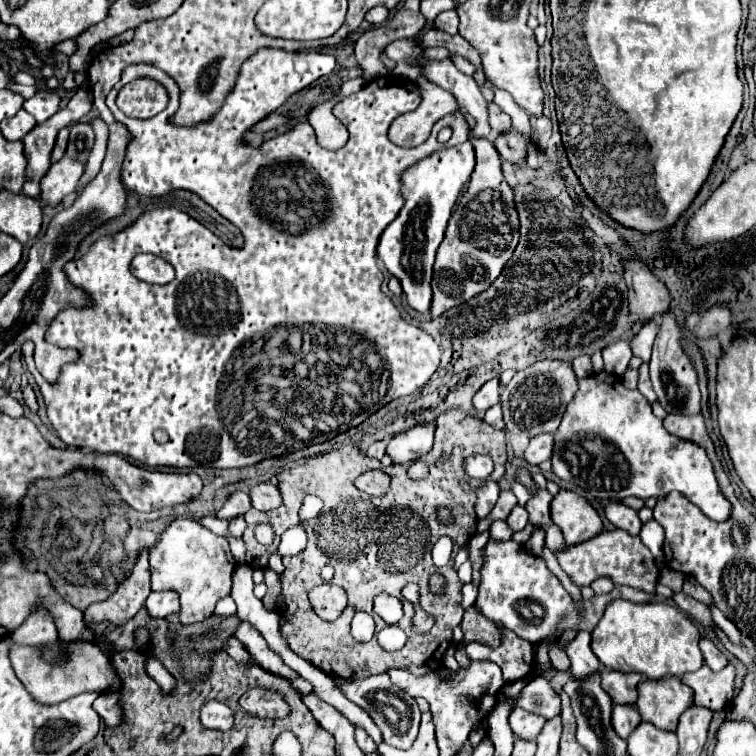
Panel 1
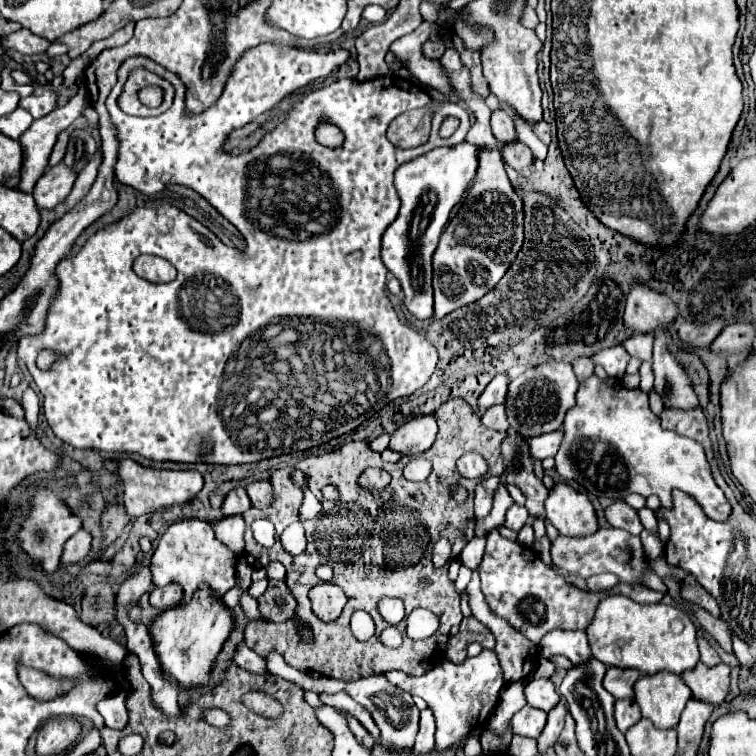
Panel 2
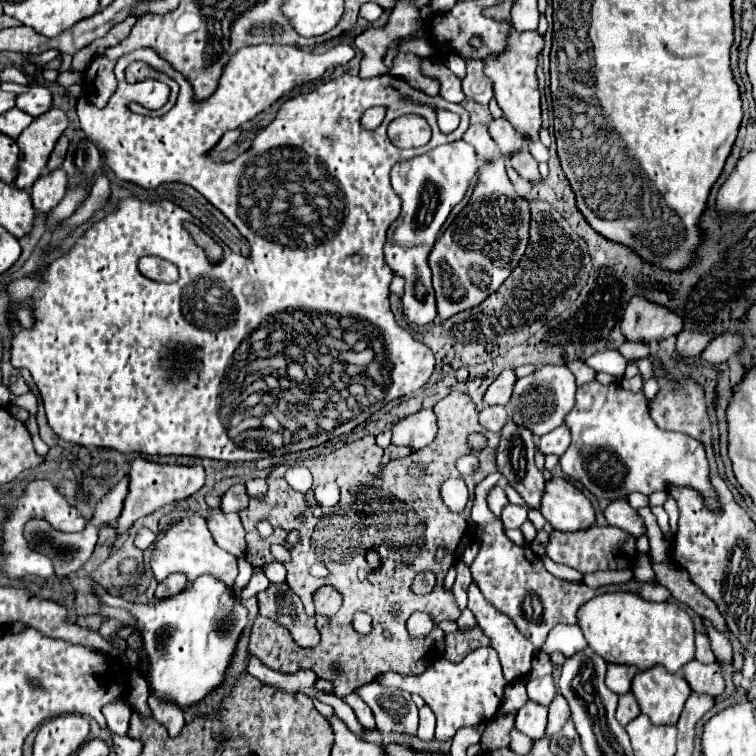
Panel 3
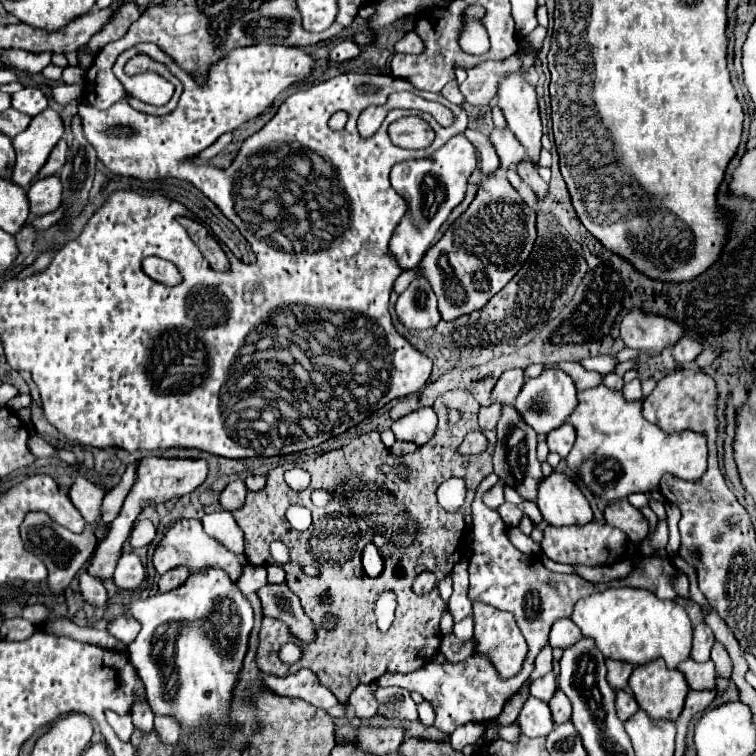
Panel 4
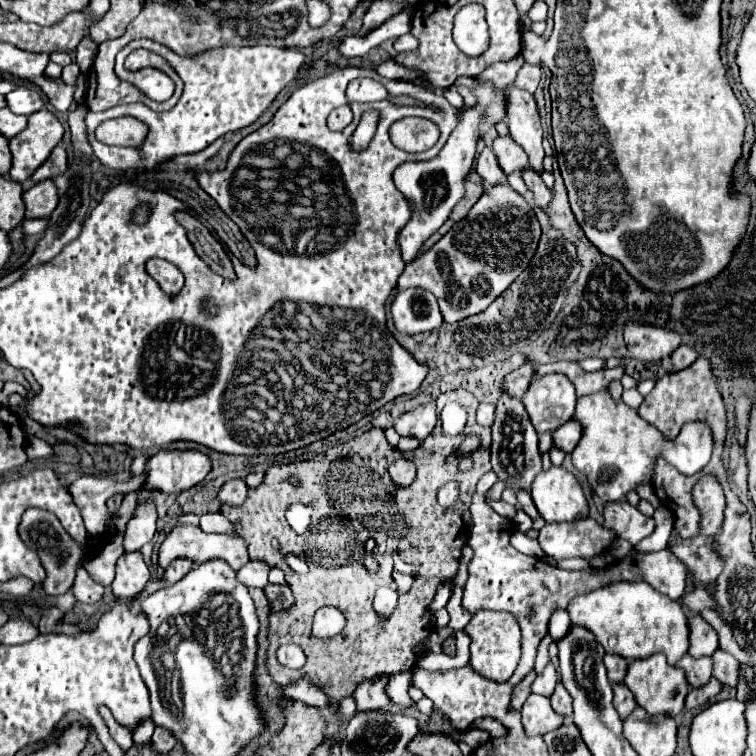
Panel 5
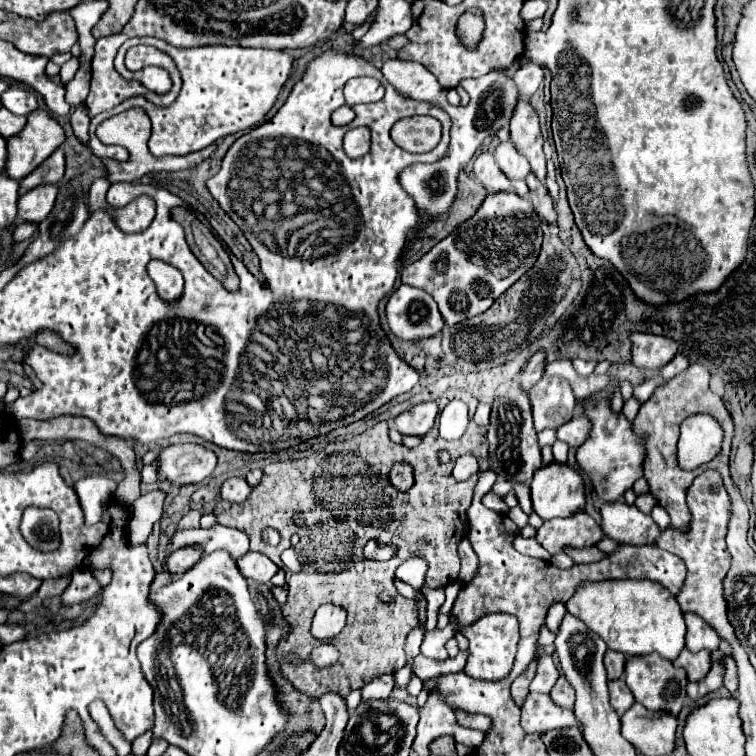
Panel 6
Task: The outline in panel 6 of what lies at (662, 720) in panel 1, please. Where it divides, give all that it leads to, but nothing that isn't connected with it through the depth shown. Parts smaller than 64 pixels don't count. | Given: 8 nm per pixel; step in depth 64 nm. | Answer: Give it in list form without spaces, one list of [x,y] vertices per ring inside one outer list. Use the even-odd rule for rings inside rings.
[[[658,654],[648,656],[632,656],[626,662],[626,684],[632,690],[636,702],[640,702],[646,710],[652,712],[668,712],[672,716],[678,716],[684,700],[686,700],[686,672],[684,668],[674,668],[670,660],[664,660]]]

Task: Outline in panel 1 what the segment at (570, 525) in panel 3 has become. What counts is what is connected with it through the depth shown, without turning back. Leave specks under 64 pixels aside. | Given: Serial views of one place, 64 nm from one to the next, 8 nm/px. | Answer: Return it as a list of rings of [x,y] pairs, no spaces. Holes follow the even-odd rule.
[[[560,490],[552,500],[552,522],[560,526],[566,544],[580,544],[604,530],[598,512],[588,504],[586,498]]]

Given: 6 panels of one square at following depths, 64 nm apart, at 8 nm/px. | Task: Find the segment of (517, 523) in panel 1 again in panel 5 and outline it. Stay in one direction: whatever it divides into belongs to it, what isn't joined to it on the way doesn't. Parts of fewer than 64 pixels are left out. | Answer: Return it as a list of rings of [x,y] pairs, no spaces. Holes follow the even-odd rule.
[[[498,500],[498,502],[490,502],[490,506],[492,506],[500,516],[504,516],[504,518],[508,518],[508,520],[512,520],[512,518],[516,516],[516,506],[506,504],[506,502],[502,502],[502,500]]]

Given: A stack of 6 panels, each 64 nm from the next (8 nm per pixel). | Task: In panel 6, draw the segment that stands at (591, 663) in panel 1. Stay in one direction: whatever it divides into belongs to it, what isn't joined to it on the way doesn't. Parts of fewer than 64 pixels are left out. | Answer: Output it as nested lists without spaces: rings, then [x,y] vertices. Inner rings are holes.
[[[560,602],[552,604],[552,608],[548,610],[548,618],[546,618],[546,626],[548,626],[548,630],[550,630],[552,634],[558,632],[558,628],[560,628],[564,616],[566,616],[566,606],[560,604]]]

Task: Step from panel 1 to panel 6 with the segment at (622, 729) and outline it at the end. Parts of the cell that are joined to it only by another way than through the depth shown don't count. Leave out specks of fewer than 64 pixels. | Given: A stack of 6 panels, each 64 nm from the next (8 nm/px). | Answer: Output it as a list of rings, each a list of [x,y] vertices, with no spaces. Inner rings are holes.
[[[620,678],[620,680],[614,680],[608,684],[610,692],[612,692],[612,706],[616,708],[616,712],[622,716],[632,704],[634,704],[634,696],[632,692],[628,690],[626,682]]]

